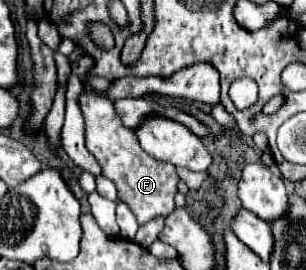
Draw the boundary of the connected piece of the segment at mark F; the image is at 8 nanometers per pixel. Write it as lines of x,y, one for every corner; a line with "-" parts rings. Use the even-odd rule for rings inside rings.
84,90
80,98
82,116
86,122
86,148
100,162
104,176
116,184
118,194
134,212
136,222
142,226
158,216
168,216
174,210
174,196
178,194
180,178
176,174
176,168
168,162
154,160
142,150
136,132
122,124
110,98
96,94
94,90

